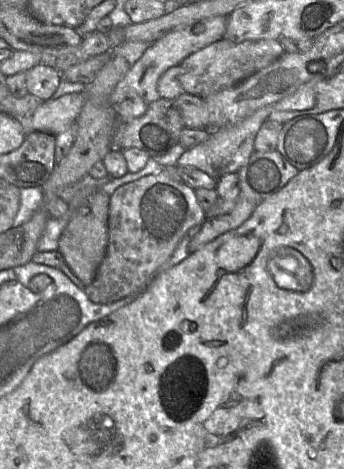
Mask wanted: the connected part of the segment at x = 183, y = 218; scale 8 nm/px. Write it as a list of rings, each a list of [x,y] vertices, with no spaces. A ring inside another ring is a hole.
[[[166,169],[158,175],[149,175],[120,186],[111,196],[108,217],[108,246],[93,282],[86,287],[85,294],[96,304],[110,304],[139,295],[153,278],[167,268],[167,263],[179,243],[193,228],[199,228],[206,219],[193,188],[172,179]]]

